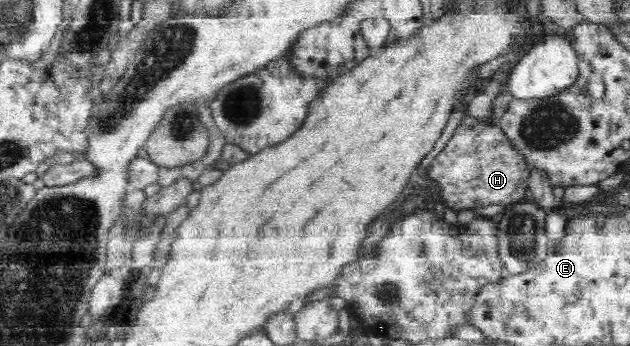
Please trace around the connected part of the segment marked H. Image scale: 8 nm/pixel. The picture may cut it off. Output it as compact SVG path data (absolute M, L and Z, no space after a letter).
M465 114L466 118L458 124L442 152L432 158L432 166L428 172L424 170L424 178L436 182L440 188L443 204L455 211L462 209L476 210L484 208L490 204L520 205L530 201L530 190L528 189L528 180L531 168L527 161L527 155L515 145L515 142L507 135L503 127L499 125L489 125L488 122L480 120L475 116Z

